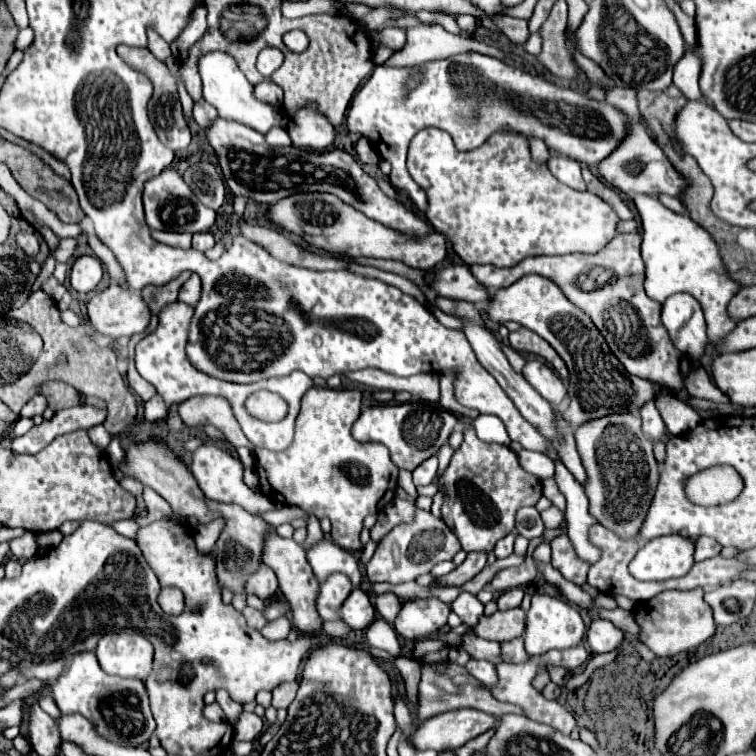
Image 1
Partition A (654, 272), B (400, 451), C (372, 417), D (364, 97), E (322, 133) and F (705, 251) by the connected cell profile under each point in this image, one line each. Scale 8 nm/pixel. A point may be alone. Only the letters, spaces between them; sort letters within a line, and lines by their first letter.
A F
B C
D
E

